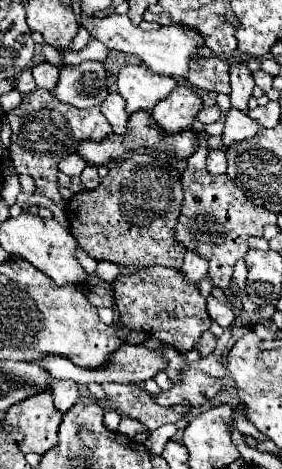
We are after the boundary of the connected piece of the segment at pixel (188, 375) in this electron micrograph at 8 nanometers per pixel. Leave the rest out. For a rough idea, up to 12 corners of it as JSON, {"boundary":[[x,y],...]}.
{"boundary":[[198,369],[180,373],[158,405],[200,407],[222,389]]}

